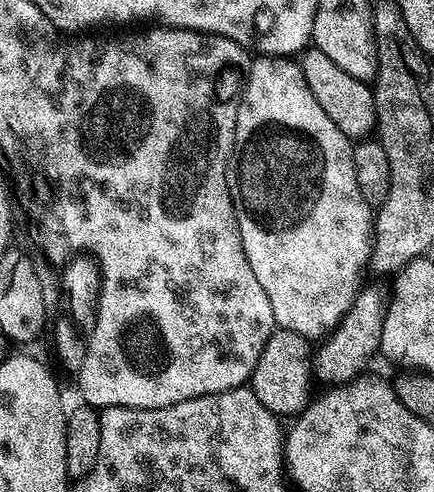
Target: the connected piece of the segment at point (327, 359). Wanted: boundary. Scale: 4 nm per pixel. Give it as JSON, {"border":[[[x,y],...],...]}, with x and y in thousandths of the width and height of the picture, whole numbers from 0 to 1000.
{"border":[[[839,585],[823,593],[783,659],[726,703],[719,756],[730,776],[749,774],[756,787],[797,783],[846,752],[848,732],[876,717],[887,626],[887,598]]]}

